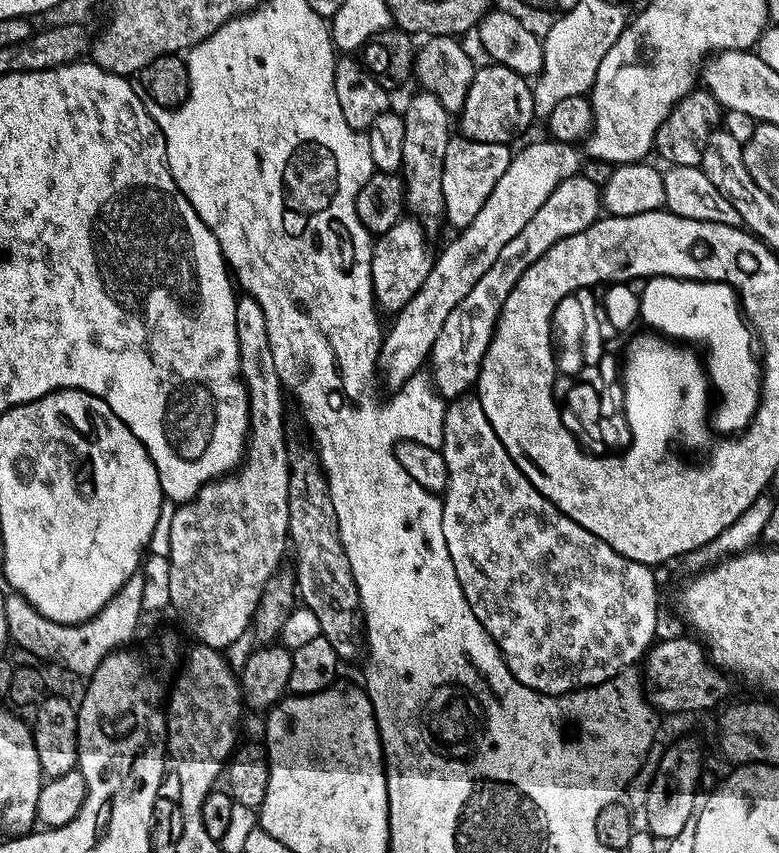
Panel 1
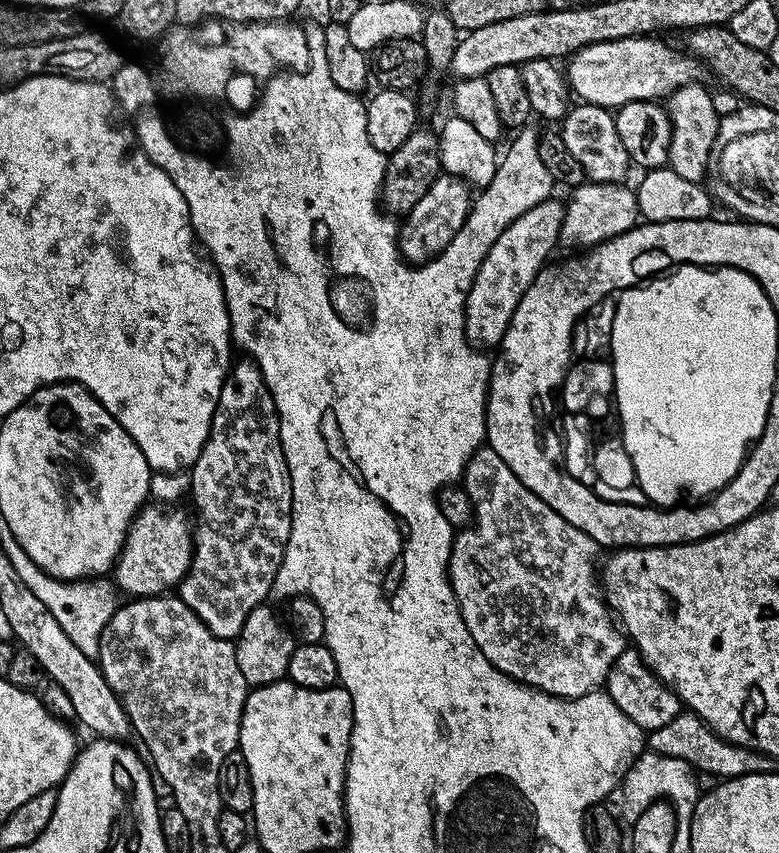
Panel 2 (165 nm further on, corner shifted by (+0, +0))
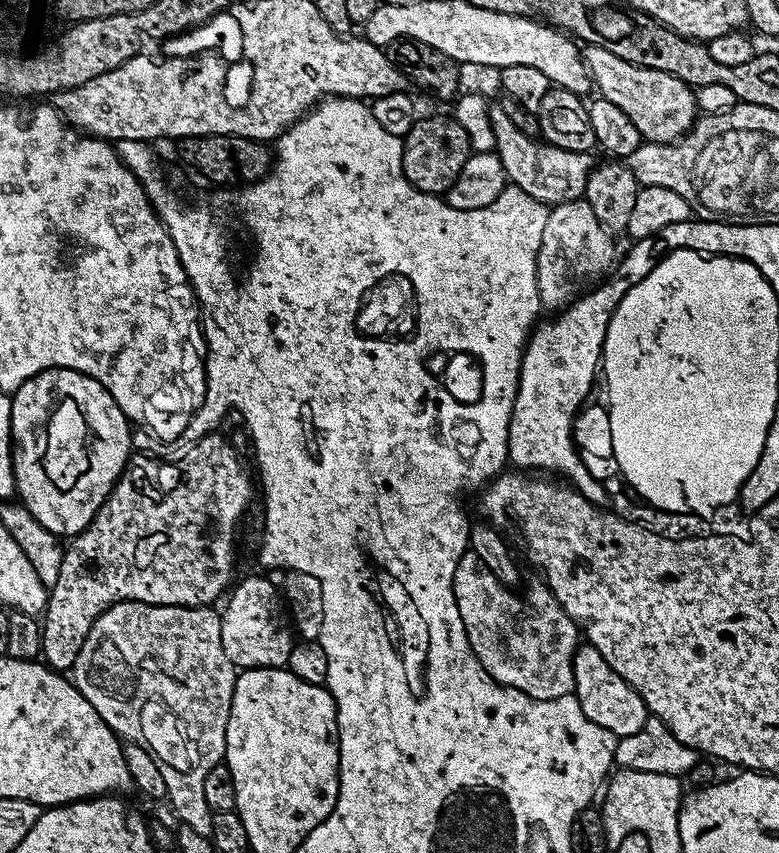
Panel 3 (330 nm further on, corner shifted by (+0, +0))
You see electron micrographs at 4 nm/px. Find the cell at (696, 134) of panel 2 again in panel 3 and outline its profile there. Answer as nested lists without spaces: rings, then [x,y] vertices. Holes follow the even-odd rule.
[[[588,44],[582,52],[584,65],[592,77],[594,88],[603,99],[614,102],[634,126],[638,126],[641,137],[650,144],[675,144],[691,130],[698,119],[696,96],[691,84],[682,82],[666,70],[654,70],[626,62],[618,54],[610,54],[597,44]],[[600,91],[600,92],[599,92]],[[696,95],[696,96],[695,96]]]

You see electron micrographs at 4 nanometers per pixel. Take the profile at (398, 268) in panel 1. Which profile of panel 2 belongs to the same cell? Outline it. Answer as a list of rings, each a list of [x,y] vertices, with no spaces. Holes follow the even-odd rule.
[[[441,174],[430,186],[430,190],[426,190],[426,194],[418,198],[418,203],[408,211],[407,216],[403,217],[398,228],[400,255],[409,264],[413,266],[423,264],[425,260],[443,250],[456,237],[458,230],[462,230],[470,211],[468,192],[470,193],[469,185],[464,181],[456,176]]]

